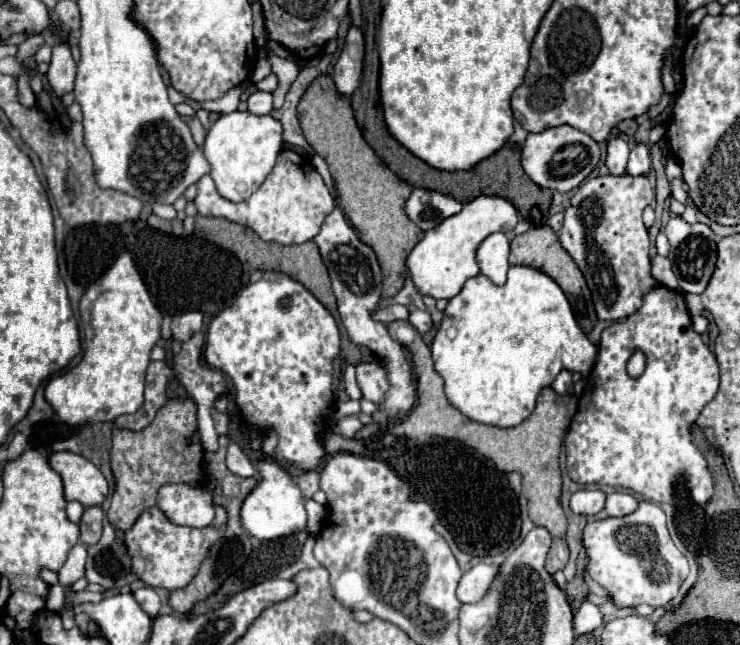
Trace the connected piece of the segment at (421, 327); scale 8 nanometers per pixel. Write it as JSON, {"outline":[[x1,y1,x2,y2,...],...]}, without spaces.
{"outline":[[419,309,411,311,411,315,409,315,409,323,411,323,421,335,427,333,427,331,433,327,433,319,431,319,431,315,429,315,427,311,419,311]]}

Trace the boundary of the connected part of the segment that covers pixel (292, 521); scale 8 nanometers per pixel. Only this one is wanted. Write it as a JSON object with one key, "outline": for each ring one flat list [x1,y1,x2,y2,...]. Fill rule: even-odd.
{"outline":[[273,459,257,461,257,471,261,479,257,479,257,485,251,489,251,493,245,497,241,505,241,523,245,531,261,541,267,541,305,529,307,523,307,513,303,509,305,497,299,485,295,483,293,475]]}

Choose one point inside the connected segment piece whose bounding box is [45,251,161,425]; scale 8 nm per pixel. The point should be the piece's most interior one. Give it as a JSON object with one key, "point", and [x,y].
{"point":[121,323]}

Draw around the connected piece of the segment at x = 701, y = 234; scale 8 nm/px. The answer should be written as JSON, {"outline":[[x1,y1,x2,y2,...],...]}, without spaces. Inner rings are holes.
{"outline":[[671,217,665,225,665,235,667,239,673,237,671,243,671,251,669,251,669,259,673,263,673,271,679,277,679,285,681,291,685,293,703,293,711,275,713,275,713,267,715,267,715,259,717,259,717,237,715,233,703,225,703,223,685,223,681,217]]}

